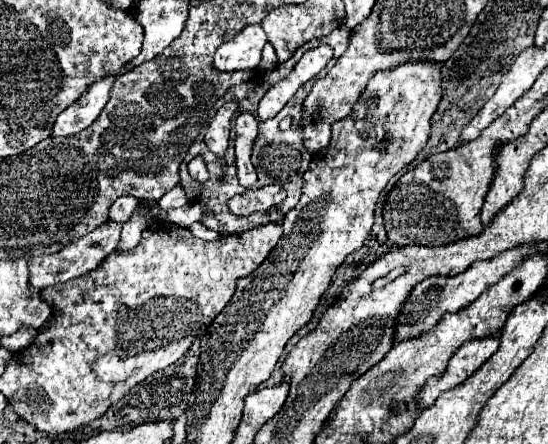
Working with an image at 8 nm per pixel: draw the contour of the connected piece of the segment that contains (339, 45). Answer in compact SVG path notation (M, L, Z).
M342 25L342 27L338 27L338 31L334 31L334 33L330 33L328 37L324 37L322 41L326 41L332 49L334 49L334 57L330 59L330 63L328 63L328 67L318 75L318 77L322 77L334 63L336 63L336 59L346 51L346 47L348 47L348 37L350 37L350 31Z

